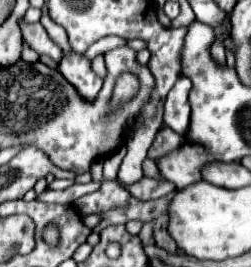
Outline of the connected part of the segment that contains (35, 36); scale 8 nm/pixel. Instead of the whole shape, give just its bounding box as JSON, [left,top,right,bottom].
[19,22,61,62]

